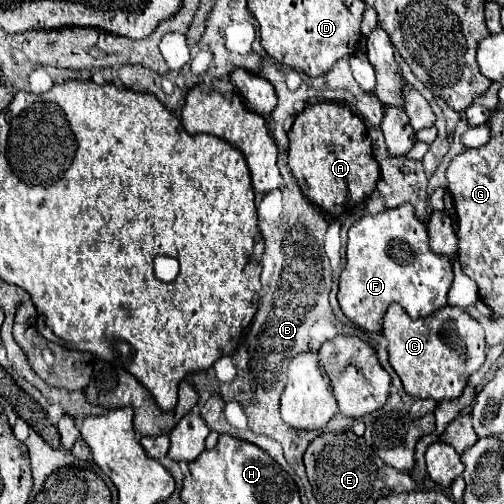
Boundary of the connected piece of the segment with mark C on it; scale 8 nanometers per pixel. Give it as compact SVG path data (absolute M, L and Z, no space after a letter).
M392 302L384 316L382 334L388 340L390 364L400 376L404 390L414 398L434 398L436 402L458 398L468 376L486 358L484 328L456 306L446 306L428 318L412 320L398 302Z

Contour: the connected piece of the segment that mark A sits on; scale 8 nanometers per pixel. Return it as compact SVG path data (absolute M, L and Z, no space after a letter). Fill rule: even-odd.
M310 104L304 108L302 114L296 116L290 132L290 150L288 150L288 168L292 170L294 178L298 180L298 186L302 188L302 194L320 210L324 210L330 218L338 218L348 208L358 206L362 200L366 200L374 190L376 182L380 178L378 164L372 156L372 142L368 138L366 124L352 114L342 104Z

